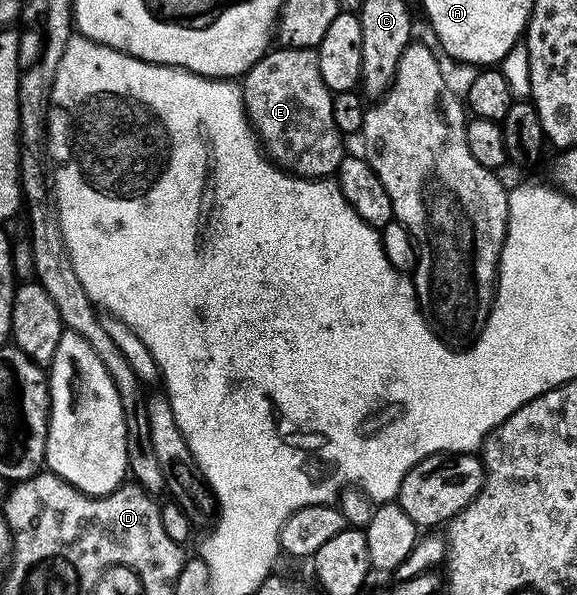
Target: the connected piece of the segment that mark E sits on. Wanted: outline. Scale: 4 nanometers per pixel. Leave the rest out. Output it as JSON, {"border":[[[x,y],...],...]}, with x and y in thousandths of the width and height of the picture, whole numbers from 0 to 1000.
{"border":[[[530,79],[464,84],[419,128],[421,182],[471,274],[520,301],[563,301],[588,286],[598,259],[598,230],[577,203],[577,155],[563,143],[553,94]]]}

